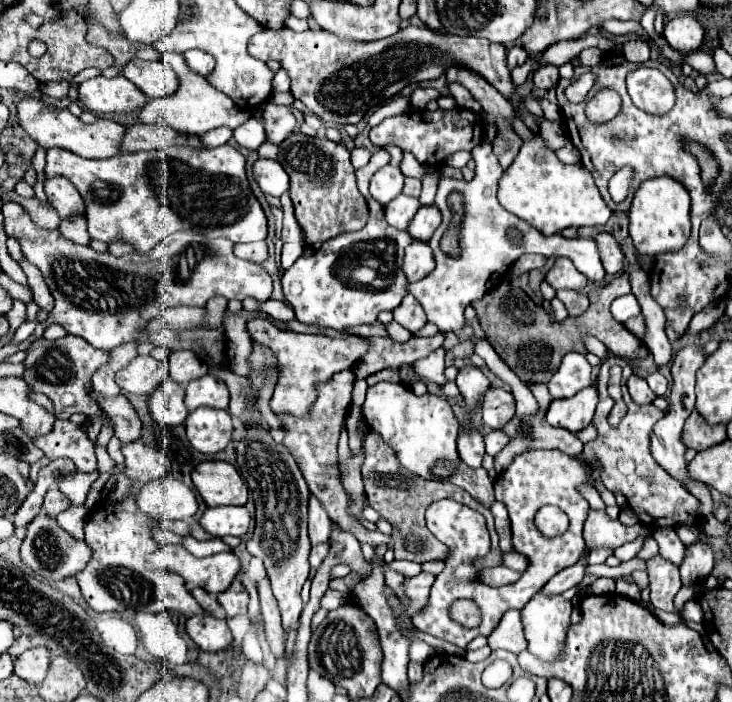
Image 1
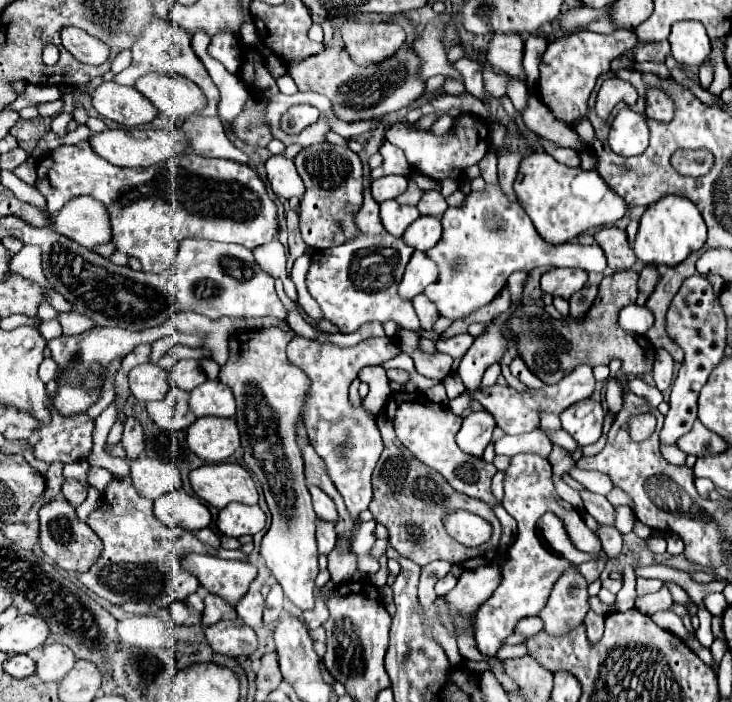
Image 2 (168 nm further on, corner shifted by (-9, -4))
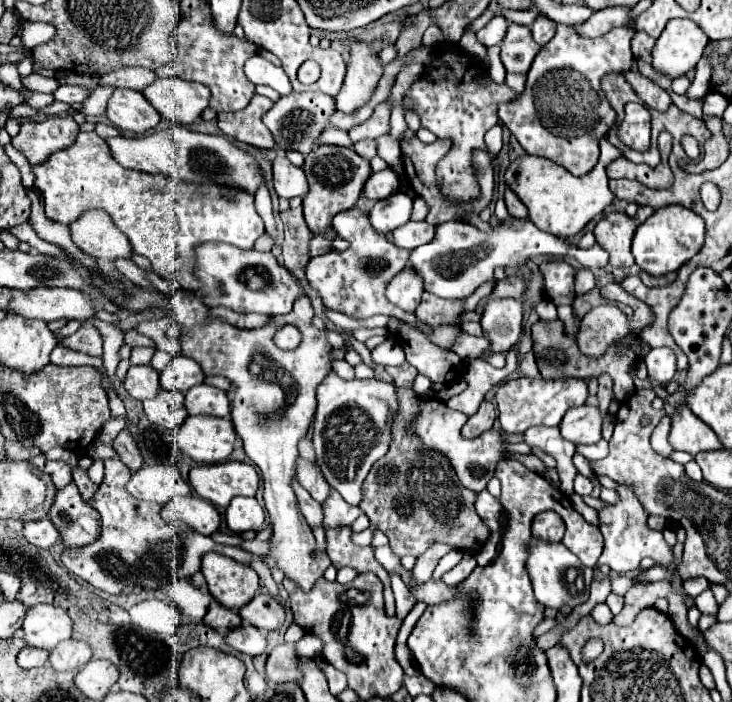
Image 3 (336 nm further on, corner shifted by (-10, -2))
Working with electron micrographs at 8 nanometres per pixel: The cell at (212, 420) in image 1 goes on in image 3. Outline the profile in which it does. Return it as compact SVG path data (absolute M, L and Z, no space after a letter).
M186 417L176 433L176 447L196 463L222 463L232 453L236 431L230 419Z

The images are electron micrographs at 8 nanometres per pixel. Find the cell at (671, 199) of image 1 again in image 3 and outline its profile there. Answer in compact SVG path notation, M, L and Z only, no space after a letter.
M680 205L658 209L652 217L648 217L634 235L632 255L636 265L652 277L666 275L670 271L678 271L686 261L690 261L700 247L704 245L704 221L694 211L684 209Z

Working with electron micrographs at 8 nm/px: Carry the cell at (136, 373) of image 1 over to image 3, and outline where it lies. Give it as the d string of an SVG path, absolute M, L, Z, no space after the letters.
M136 365L130 367L124 379L124 389L134 397L134 399L150 399L156 397L160 389L160 379L158 371L150 365Z

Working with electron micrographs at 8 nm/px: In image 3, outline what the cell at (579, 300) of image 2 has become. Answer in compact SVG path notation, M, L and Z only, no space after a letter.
M580 269L580 271L576 273L574 279L576 279L576 295L584 295L584 293L588 293L588 291L594 289L594 285L596 285L594 275L592 275L590 269Z

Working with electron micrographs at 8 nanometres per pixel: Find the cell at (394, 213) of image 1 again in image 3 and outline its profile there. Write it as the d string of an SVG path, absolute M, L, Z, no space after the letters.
M394 193L392 197L378 201L368 213L368 217L370 225L378 233L386 235L396 227L404 225L410 219L410 213L412 213L412 199L406 193Z

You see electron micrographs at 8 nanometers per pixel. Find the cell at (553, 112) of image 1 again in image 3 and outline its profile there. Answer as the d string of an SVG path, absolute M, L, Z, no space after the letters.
M538 13L534 25L530 27L532 29L532 35L534 39L540 43L540 45L546 45L552 37L554 37L554 29L556 29L556 23L552 19L548 19L544 13Z

